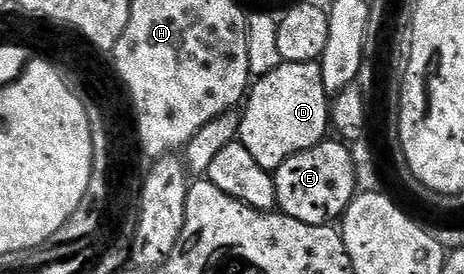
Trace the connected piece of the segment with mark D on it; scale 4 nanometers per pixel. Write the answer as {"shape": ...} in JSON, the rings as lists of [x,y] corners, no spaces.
{"shape":[[[277,63],[271,70],[265,71],[260,81],[251,85],[246,96],[246,103],[240,112],[240,131],[238,142],[250,150],[254,162],[265,168],[267,172],[275,173],[276,169],[299,152],[310,150],[319,144],[330,132],[330,93],[322,86],[323,67],[319,63],[285,64]]]}

